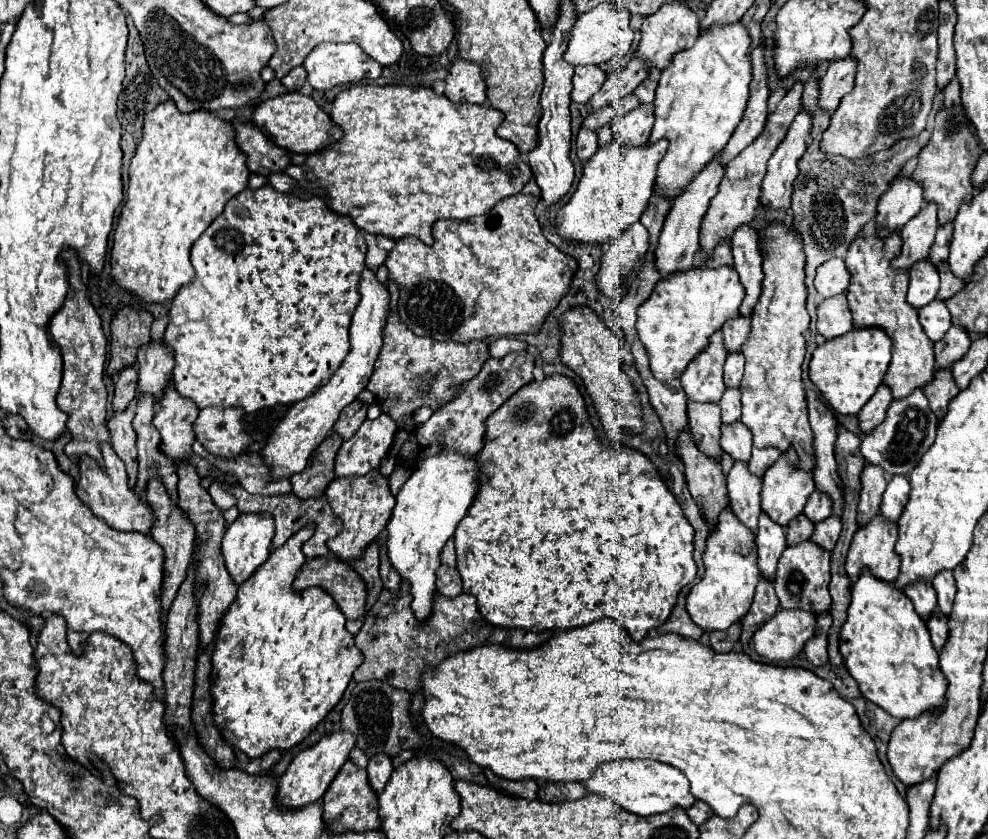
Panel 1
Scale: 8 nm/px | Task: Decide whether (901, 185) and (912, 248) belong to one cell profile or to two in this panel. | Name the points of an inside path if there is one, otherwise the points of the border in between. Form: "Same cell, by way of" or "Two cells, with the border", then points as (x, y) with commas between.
Two cells, with the border (900, 231), (914, 216), (918, 215), (918, 212), (920, 212), (922, 206), (925, 206), (925, 203)

